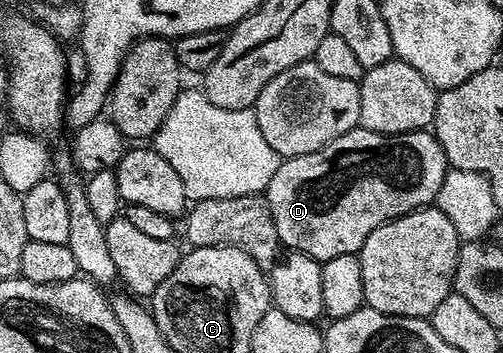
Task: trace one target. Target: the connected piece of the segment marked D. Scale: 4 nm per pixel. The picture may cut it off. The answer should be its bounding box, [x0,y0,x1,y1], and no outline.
[264,127,447,262]

